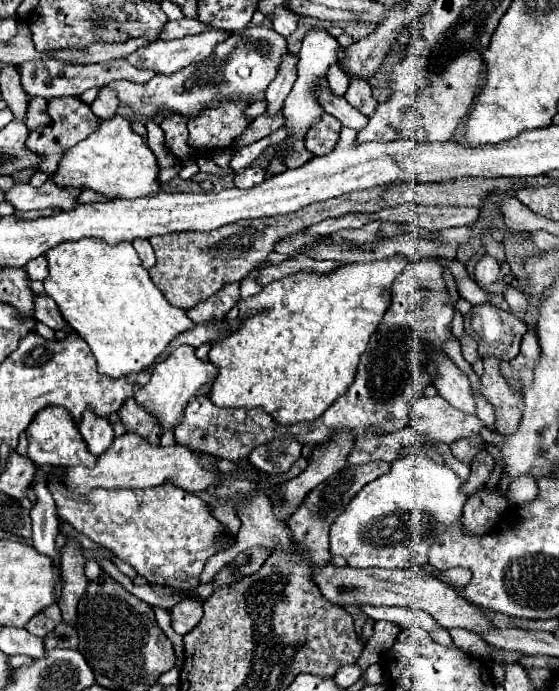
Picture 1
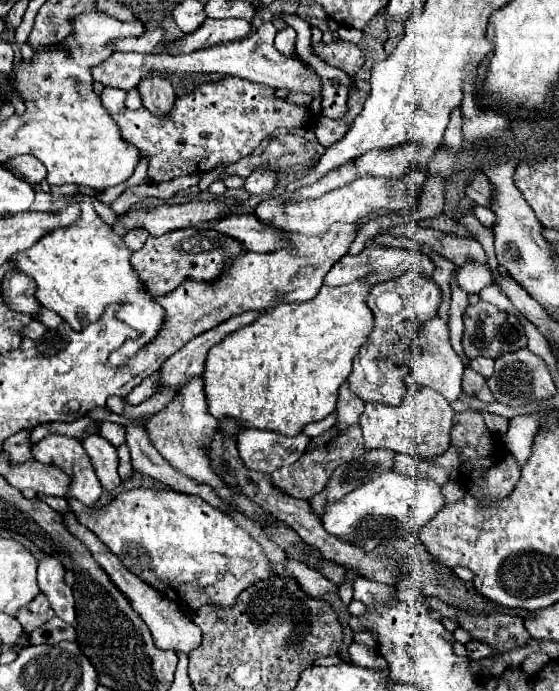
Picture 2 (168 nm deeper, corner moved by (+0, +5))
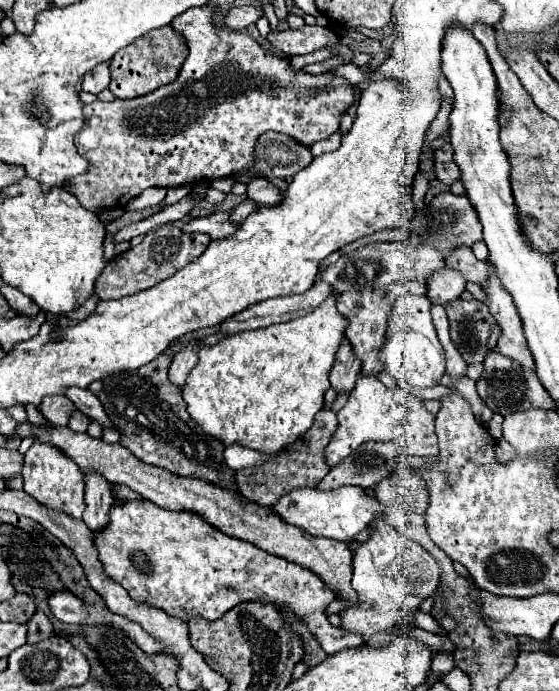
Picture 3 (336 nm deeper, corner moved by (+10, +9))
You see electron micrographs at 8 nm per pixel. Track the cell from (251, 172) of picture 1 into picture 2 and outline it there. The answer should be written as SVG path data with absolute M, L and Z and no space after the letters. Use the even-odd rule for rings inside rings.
M254 170L244 180L244 190L248 194L264 194L276 186L276 174L272 170Z

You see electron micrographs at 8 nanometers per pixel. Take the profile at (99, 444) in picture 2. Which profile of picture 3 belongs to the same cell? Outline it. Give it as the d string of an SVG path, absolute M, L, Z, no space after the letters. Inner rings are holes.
M100 474L86 476L86 512L82 520L92 532L100 532L108 526L108 510L112 502L110 484Z

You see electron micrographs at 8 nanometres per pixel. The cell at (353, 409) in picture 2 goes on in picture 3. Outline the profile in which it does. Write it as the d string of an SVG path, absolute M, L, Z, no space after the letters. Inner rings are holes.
M344 338L344 342L336 352L334 366L330 370L332 388L336 388L338 392L350 392L360 376L360 368L362 368L362 362L352 354L352 346Z

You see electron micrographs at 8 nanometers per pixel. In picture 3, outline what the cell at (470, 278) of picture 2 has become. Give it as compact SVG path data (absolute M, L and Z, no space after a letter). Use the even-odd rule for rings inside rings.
M452 268L436 270L426 280L428 300L432 304L440 304L440 306L446 306L446 304L458 300L460 294L464 292L464 288L466 288L466 280L462 278L462 274L458 270L452 270Z

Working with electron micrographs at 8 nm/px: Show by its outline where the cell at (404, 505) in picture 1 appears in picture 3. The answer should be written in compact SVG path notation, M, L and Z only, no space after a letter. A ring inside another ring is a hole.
M342 486L336 490L322 492L318 488L298 488L282 496L272 510L288 524L298 526L300 530L308 532L310 536L322 536L322 538L334 538L342 542L350 542L358 532L362 532L376 516L384 514L382 504L378 498L372 498L364 488L360 486Z

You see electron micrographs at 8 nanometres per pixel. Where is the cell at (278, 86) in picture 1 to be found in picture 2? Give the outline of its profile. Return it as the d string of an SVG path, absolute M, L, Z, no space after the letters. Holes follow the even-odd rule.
M286 26L284 30L280 30L276 34L276 40L274 40L274 46L284 52L286 56L296 56L296 50L294 50L294 44L296 44L296 30Z

